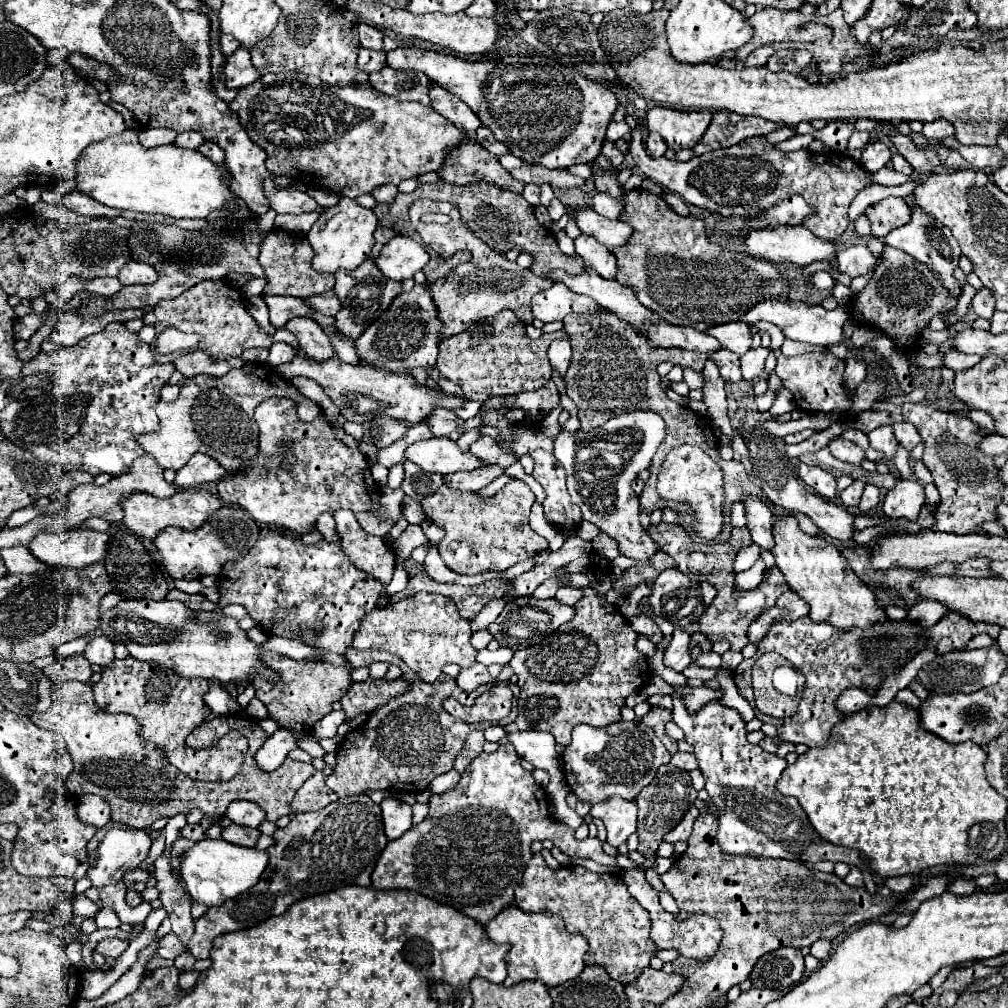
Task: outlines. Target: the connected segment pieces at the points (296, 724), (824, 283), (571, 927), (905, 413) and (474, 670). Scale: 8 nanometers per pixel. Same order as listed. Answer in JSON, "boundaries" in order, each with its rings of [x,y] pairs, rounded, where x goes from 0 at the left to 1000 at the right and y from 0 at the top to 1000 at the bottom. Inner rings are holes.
{"boundaries":[[[[263,646],[261,652],[269,664],[275,664],[279,668],[279,680],[267,680],[265,676],[251,676],[251,682],[255,693],[259,693],[265,699],[269,711],[273,711],[279,721],[289,721],[293,725],[309,723],[311,715],[316,715],[322,707],[326,707],[330,703],[328,699],[336,695],[350,678],[344,662],[326,660],[320,656],[291,656],[271,646]]],[[[813,269],[805,275],[805,281],[811,285],[811,287],[826,287],[826,275],[824,271],[820,269]]],[[[531,846],[519,866],[517,878],[511,882],[511,896],[521,906],[543,904],[557,908],[563,924],[576,926],[584,934],[580,957],[600,959],[604,969],[614,975],[630,973],[648,949],[650,936],[644,930],[646,910],[610,866],[588,866],[574,858],[549,864],[541,858],[537,846]]],[[[874,398],[864,408],[858,408],[858,410],[852,410],[850,414],[846,414],[846,418],[830,418],[822,426],[809,430],[807,434],[803,434],[801,438],[797,438],[793,441],[779,441],[779,449],[781,449],[781,453],[787,455],[787,453],[793,453],[795,449],[801,449],[803,445],[820,443],[826,434],[834,432],[842,424],[862,430],[868,424],[884,422],[890,418],[900,418],[910,424],[910,428],[916,436],[916,441],[918,441],[916,459],[924,467],[924,471],[928,475],[928,483],[934,491],[934,497],[928,503],[928,521],[924,525],[949,529],[949,531],[959,531],[959,529],[979,531],[973,525],[973,519],[989,515],[989,501],[993,499],[997,479],[991,475],[991,463],[987,463],[987,453],[977,451],[971,445],[971,441],[975,438],[975,432],[971,430],[973,424],[967,422],[957,412],[943,410],[943,408],[941,410],[930,408],[930,406],[914,402],[914,400],[888,402],[884,398]]],[[[473,658],[465,664],[457,664],[457,668],[453,672],[453,680],[459,686],[471,686],[477,680],[485,680],[485,678],[491,678],[491,674],[485,670],[483,662],[477,660],[477,658]]]]}

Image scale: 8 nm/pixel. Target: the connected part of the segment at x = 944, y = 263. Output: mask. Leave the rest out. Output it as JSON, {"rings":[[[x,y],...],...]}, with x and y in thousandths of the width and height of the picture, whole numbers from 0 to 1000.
{"rings":[[[906,199],[906,203],[904,203],[904,219],[896,225],[886,227],[878,235],[878,241],[884,245],[890,245],[890,247],[896,247],[910,259],[916,259],[918,263],[922,263],[926,267],[926,271],[930,273],[930,277],[941,287],[941,291],[953,293],[953,283],[945,277],[945,267],[949,265],[949,259],[953,255],[953,245],[951,245],[949,237],[945,235],[943,227],[936,225],[928,215],[918,213],[918,209],[910,203],[910,199]]]}

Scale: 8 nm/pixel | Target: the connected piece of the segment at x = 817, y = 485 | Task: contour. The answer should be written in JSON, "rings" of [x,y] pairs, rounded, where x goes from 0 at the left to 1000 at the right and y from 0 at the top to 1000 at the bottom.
{"rings":[[[799,459],[793,461],[793,467],[791,469],[814,493],[818,493],[818,495],[826,495],[828,493],[828,473],[824,469],[818,469],[816,465],[811,465],[811,463],[799,461]]]}

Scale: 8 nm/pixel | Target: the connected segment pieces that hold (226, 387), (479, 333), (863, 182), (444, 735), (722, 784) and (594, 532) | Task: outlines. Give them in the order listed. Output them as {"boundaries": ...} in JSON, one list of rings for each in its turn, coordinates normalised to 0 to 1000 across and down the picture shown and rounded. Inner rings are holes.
{"boundaries":[[[[245,360],[237,366],[229,366],[221,374],[195,372],[191,376],[184,376],[176,398],[156,400],[156,414],[160,418],[158,426],[154,430],[140,432],[138,439],[144,449],[156,453],[156,459],[162,465],[180,465],[189,451],[197,447],[215,455],[227,469],[235,469],[239,467],[239,461],[251,457],[257,449],[257,426],[251,416],[251,408],[265,394],[289,396],[295,402],[295,416],[301,420],[318,412],[318,404],[275,372],[271,364],[263,360]],[[215,422],[219,422],[217,428]],[[229,422],[233,422],[233,432],[227,432]],[[229,434],[235,434],[235,438],[231,436],[229,439]]],[[[497,309],[493,314],[469,320],[459,330],[441,334],[436,340],[434,366],[439,368],[441,376],[457,382],[463,396],[471,396],[477,400],[487,394],[503,394],[517,388],[531,388],[547,376],[543,346],[553,334],[564,332],[557,326],[553,330],[545,330],[533,338],[527,338],[521,332],[521,322],[511,314],[511,311]]],[[[630,128],[626,136],[628,140],[624,152],[630,164],[650,182],[674,191],[682,201],[705,211],[713,211],[715,215],[733,215],[743,219],[769,201],[783,197],[785,193],[795,193],[809,207],[809,211],[803,213],[795,223],[818,239],[828,239],[836,233],[842,223],[842,201],[854,188],[864,184],[862,172],[856,170],[856,166],[844,156],[826,150],[811,154],[803,148],[779,152],[769,148],[769,144],[765,144],[759,136],[741,136],[727,146],[697,152],[695,156],[688,156],[680,162],[662,156],[644,156],[636,142],[636,132]]],[[[346,642],[342,652],[349,663],[367,661],[376,656],[393,659],[398,662],[400,672],[408,676],[408,684],[398,691],[390,691],[386,699],[366,707],[366,713],[342,731],[333,748],[334,761],[322,775],[326,783],[330,783],[336,791],[356,789],[368,783],[394,783],[414,789],[418,783],[424,783],[434,769],[447,765],[463,729],[469,723],[479,723],[479,719],[465,719],[439,703],[439,693],[445,691],[447,686],[453,686],[451,674],[438,670],[434,676],[422,678],[408,664],[404,664],[399,655],[378,644],[358,646]]],[[[650,648],[644,654],[644,660],[648,664],[650,670],[654,670],[656,674],[660,674],[666,682],[668,682],[668,715],[678,723],[680,727],[680,735],[688,737],[688,747],[693,755],[693,763],[697,765],[697,769],[701,771],[701,787],[707,793],[707,799],[711,801],[713,807],[713,822],[711,822],[711,836],[715,838],[715,842],[719,846],[727,846],[727,848],[745,848],[745,850],[775,850],[775,852],[793,852],[793,854],[836,854],[840,858],[858,858],[858,854],[852,850],[850,844],[840,842],[840,840],[830,840],[824,838],[820,834],[816,834],[805,820],[799,805],[795,803],[795,799],[789,793],[777,791],[771,781],[769,781],[769,773],[775,771],[777,763],[781,761],[781,755],[767,749],[767,747],[759,747],[757,743],[753,743],[753,739],[745,739],[739,731],[739,715],[733,709],[731,703],[719,701],[713,695],[705,695],[701,697],[697,703],[693,703],[691,709],[684,709],[678,699],[677,685],[682,679],[682,673],[677,669],[664,662],[658,660],[658,648]]],[[[577,517],[571,530],[578,536],[587,537],[595,528],[595,525],[591,521],[583,517]]]]}

